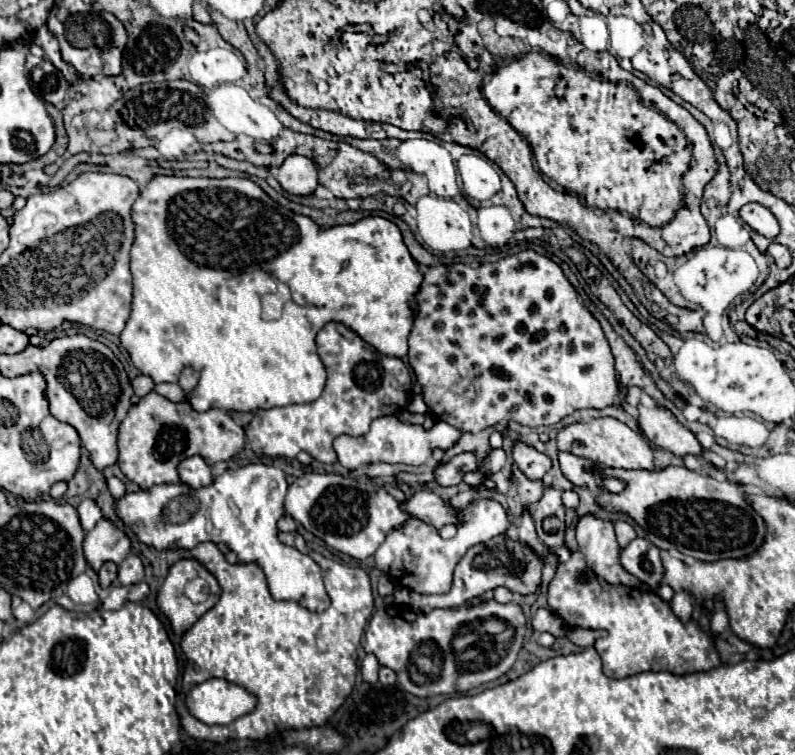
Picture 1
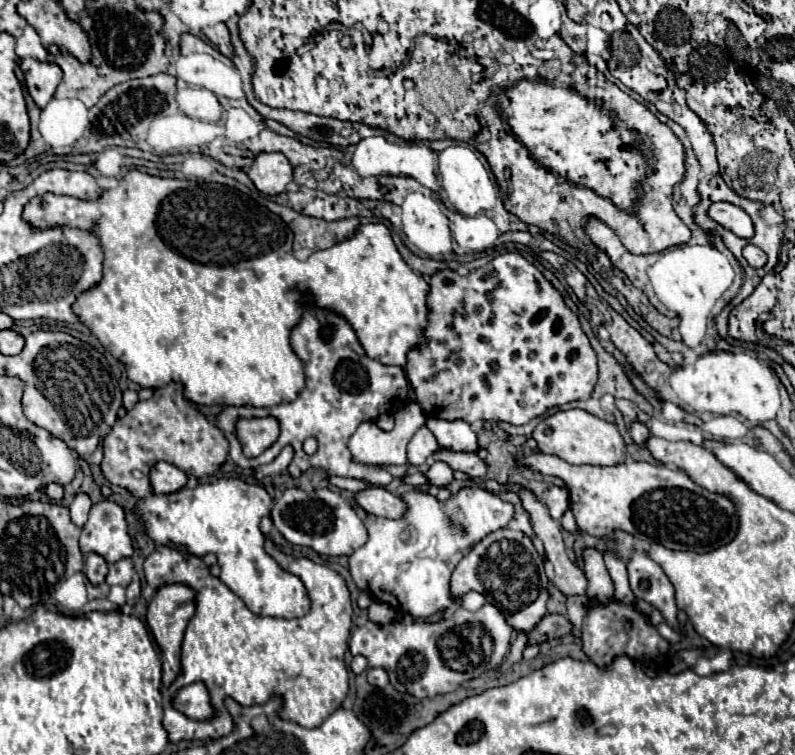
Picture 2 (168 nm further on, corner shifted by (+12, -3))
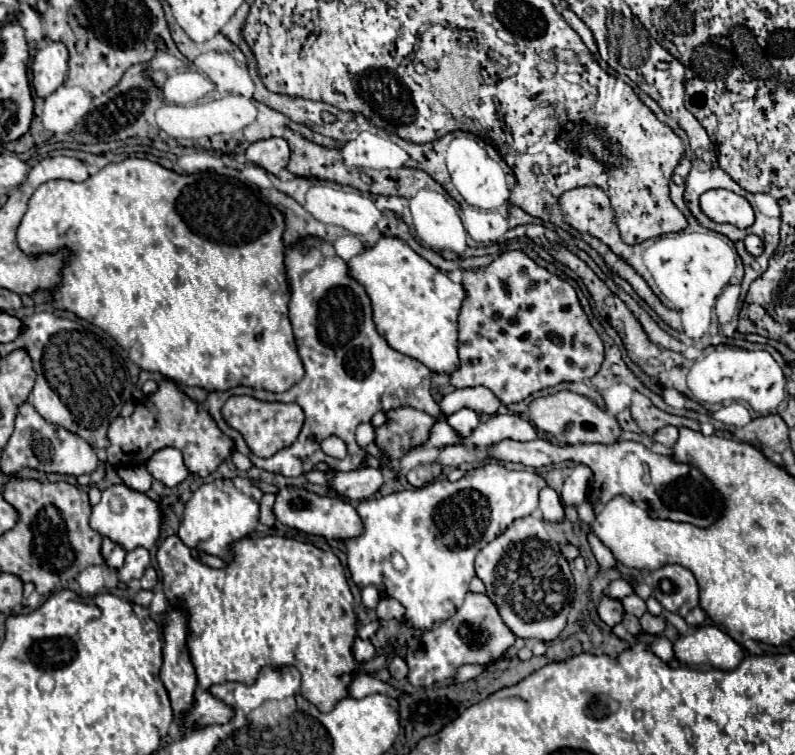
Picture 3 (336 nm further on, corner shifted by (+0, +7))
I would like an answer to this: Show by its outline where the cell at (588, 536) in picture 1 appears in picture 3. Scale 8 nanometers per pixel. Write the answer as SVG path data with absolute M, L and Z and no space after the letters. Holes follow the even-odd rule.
M623 579L613 581L613 583L607 587L607 591L605 591L605 595L611 595L611 597L615 597L615 599L623 599L623 597L627 597L627 595L631 595L631 593L635 593L633 587L631 587L627 581L623 581Z

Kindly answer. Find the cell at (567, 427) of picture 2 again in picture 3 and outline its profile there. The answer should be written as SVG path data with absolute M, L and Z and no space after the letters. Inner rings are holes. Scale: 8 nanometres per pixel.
M557 391L553 395L533 399L527 407L527 417L537 429L551 433L559 443L569 443L569 445L615 443L621 435L621 427L613 415L599 409L591 399L577 395L573 391Z

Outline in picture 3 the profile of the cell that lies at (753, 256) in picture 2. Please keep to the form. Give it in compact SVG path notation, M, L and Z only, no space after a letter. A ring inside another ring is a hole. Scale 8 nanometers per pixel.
M747 235L743 243L745 243L747 253L751 253L753 257L759 257L763 253L763 241L757 235Z

